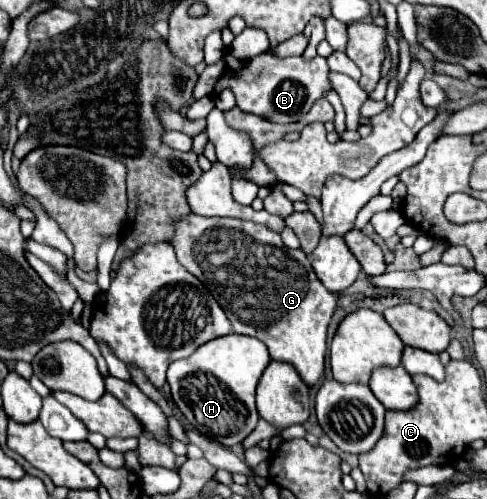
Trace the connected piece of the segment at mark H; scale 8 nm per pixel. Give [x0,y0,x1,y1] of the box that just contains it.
[167,334,271,446]

